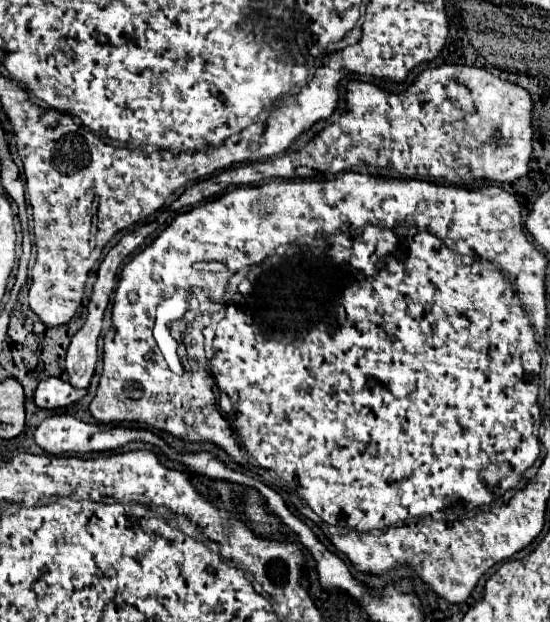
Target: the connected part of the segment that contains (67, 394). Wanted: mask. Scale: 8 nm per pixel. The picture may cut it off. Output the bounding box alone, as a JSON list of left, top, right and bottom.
[33,377,87,409]

